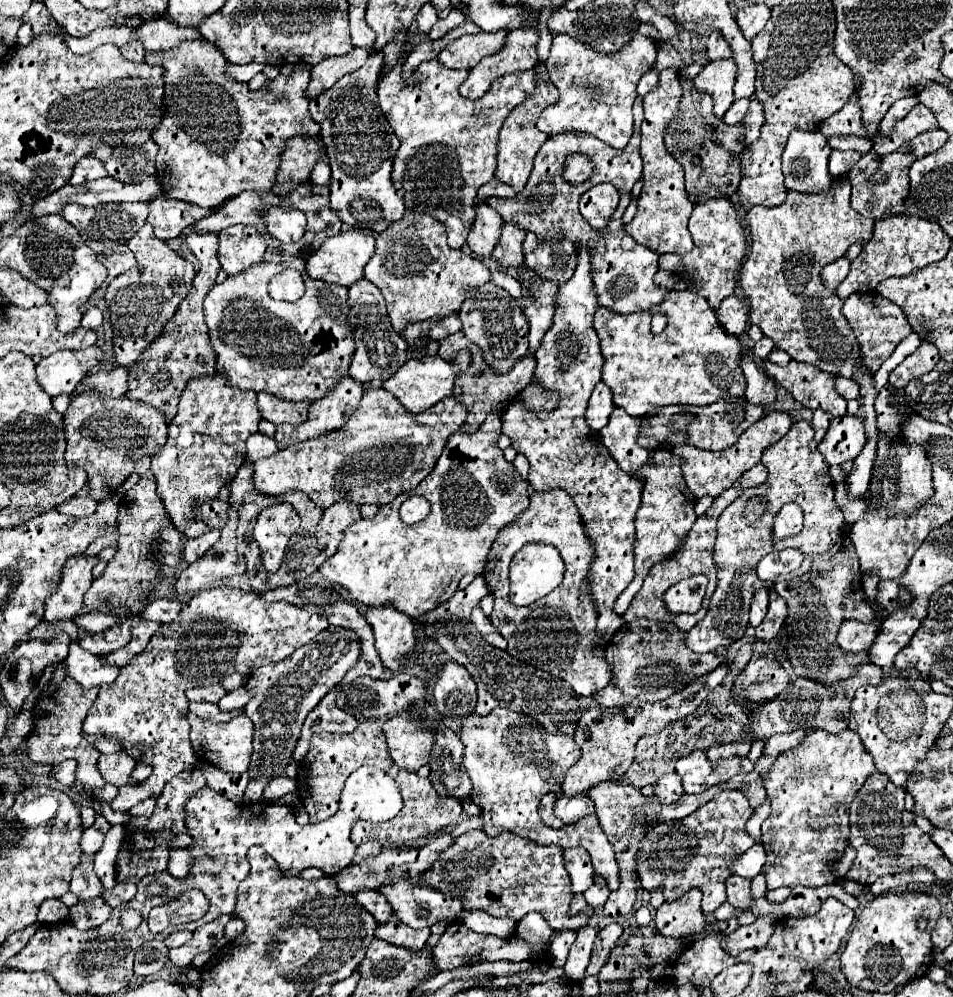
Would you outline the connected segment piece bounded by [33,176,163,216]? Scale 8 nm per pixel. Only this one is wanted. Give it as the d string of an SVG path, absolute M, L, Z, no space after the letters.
M149 176L147 180L139 182L139 184L123 184L119 180L113 180L113 178L101 178L101 180L93 180L93 182L85 182L81 186L71 186L71 184L65 184L63 188L59 188L57 192L53 192L51 196L43 198L43 200L37 200L35 206L33 206L33 214L35 216L45 216L45 214L59 214L63 210L65 204L79 204L79 206L99 206L99 204L107 204L107 202L115 202L115 204L121 204L121 202L147 202L155 196L161 196L163 190L161 190L161 184L157 180L157 176Z

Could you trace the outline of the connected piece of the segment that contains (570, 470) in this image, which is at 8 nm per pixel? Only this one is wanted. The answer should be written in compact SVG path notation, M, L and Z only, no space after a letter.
M579 250L577 254L577 270L573 278L559 288L559 298L557 298L557 308L553 316L553 326L545 332L541 346L535 352L537 358L537 368L535 368L535 382L539 382L545 390L557 392L559 394L559 406L543 416L529 412L523 402L517 398L515 402L509 404L505 414L501 416L503 420L503 434L509 436L511 446L517 450L517 454L527 456L531 468L529 468L529 484L537 492L547 492L553 488L565 490L575 506L579 508L585 534L591 540L595 548L595 558L593 566L587 572L587 582L589 582L589 592L591 598L597 606L597 626L595 630L609 642L613 634L619 632L623 626L623 618L615 614L613 604L617 596L629 586L633 580L633 540L635 540L635 512L641 504L641 492L643 492L643 482L637 478L631 478L623 470L619 470L617 462L611 458L607 448L601 442L599 432L591 430L585 422L585 410L589 396L595 388L595 384L601 380L601 366L603 366L603 356L599 350L599 338L597 332L593 330L593 314L597 310L597 300L595 300L595 290L591 286L591 258L589 250Z

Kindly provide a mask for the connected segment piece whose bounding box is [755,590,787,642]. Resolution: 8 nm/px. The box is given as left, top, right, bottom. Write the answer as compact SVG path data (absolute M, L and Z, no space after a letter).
M775 590L769 592L769 612L765 616L765 620L761 622L759 628L755 628L755 636L757 640L773 640L777 636L777 632L781 630L783 622L787 618L787 604L783 602L783 598L779 594L775 594Z

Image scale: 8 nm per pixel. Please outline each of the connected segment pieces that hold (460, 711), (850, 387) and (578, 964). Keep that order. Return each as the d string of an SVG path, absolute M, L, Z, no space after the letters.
M443 662L435 674L433 698L447 728L459 734L463 720L475 712L477 688L471 674L457 662Z
M837 376L837 384L835 384L835 388L837 388L837 392L845 398L845 400L853 400L853 398L857 398L855 396L855 382L851 380L851 378L839 378Z
M583 926L577 932L577 940L571 944L569 958L567 958L565 966L563 966L567 978L575 978L575 980L581 980L583 978L585 968L587 968L587 962L591 958L591 948L593 948L595 936L597 936L597 932L591 926Z

